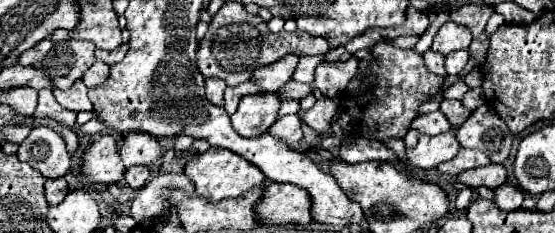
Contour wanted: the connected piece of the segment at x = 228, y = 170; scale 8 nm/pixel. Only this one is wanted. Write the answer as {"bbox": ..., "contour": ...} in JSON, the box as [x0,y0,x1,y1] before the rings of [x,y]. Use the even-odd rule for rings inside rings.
{"bbox":[184,147,266,201],"contour":[[[210,147],[206,153],[198,155],[198,159],[194,159],[194,163],[186,165],[184,173],[194,181],[196,193],[198,195],[206,195],[212,201],[218,201],[218,199],[222,201],[222,199],[228,199],[228,197],[238,197],[244,191],[248,191],[252,187],[258,187],[258,185],[262,185],[266,181],[264,173],[258,167],[254,167],[246,159],[234,155],[232,151],[218,149],[218,147]]]}

